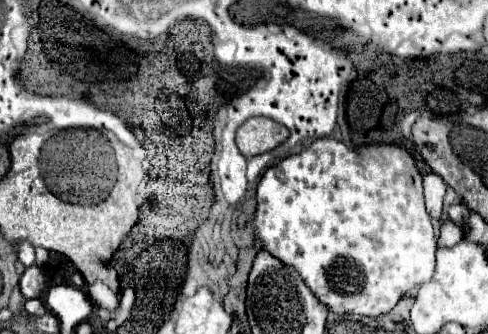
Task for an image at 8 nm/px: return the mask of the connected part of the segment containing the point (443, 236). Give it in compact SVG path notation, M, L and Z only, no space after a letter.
M446 220L442 224L442 232L440 232L440 238L438 238L438 248L452 248L460 240L462 240L462 228L458 228L456 224Z

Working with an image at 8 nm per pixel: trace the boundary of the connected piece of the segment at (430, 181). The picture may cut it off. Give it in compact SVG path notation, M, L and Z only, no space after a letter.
M426 174L424 176L424 200L426 200L426 212L430 214L430 218L440 218L442 214L442 200L444 200L444 192L446 192L446 184L438 174Z

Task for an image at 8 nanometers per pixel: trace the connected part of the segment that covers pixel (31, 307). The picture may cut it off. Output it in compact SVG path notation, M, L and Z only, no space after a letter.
M36 298L36 300L26 300L24 308L26 308L26 312L28 312L30 316L42 316L42 314L48 312L46 304L44 304L40 298Z

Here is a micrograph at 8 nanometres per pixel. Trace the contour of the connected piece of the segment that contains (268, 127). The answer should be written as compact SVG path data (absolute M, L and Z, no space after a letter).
M258 116L258 118L246 120L238 128L236 146L246 158L252 158L252 156L258 156L258 154L274 150L288 136L290 136L288 128L284 128L282 124L278 124L278 122L270 120L270 118Z

